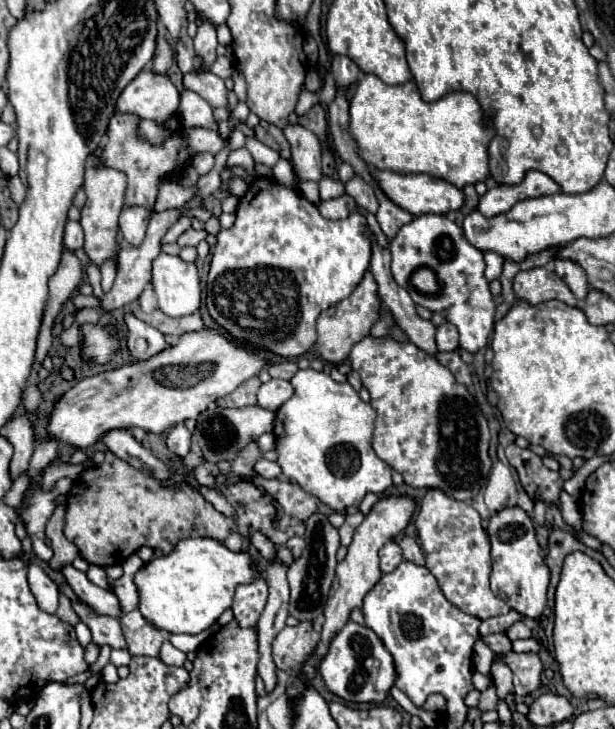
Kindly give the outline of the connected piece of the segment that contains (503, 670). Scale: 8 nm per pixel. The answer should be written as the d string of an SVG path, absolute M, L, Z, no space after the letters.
M493 664L491 666L491 674L495 680L495 688L497 688L497 696L499 700L505 700L507 694L511 692L511 670L505 664Z

